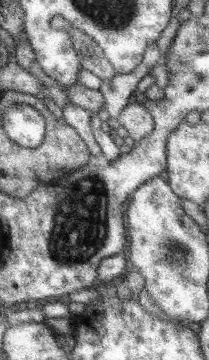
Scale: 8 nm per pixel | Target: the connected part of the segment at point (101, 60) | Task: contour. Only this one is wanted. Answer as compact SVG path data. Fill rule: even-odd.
M53 16L51 26L63 29L71 35L73 49L76 51L83 69L93 72L101 80L111 78L116 73L114 66L105 56L102 48L90 36L77 30L77 28L73 28L71 23L67 22L62 16Z

